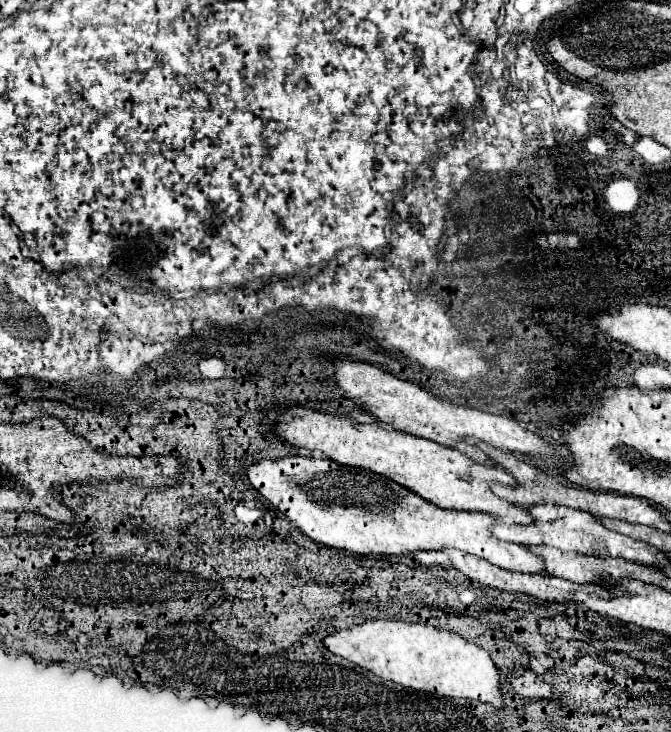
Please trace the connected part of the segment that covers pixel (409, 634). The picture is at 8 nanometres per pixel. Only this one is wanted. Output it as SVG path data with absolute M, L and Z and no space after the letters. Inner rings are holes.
M372 619L354 629L344 629L336 635L328 635L324 639L324 645L332 653L360 665L362 669L368 669L374 675L408 689L444 697L476 699L494 707L504 707L500 697L500 675L490 655L484 649L476 647L472 641L466 641L452 631L440 631L428 625L404 623L396 619Z

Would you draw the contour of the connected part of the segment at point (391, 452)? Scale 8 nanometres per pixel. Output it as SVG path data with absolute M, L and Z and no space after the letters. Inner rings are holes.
M290 407L288 411L284 411L280 415L276 433L296 447L302 447L308 451L324 451L332 461L340 465L362 467L372 473L386 475L392 481L412 489L414 493L418 493L420 497L432 501L442 509L484 511L504 521L522 523L522 525L530 525L534 521L530 515L530 509L508 503L492 493L494 483L500 483L506 487L518 485L510 473L506 473L504 469L474 463L464 453L444 447L436 441L402 433L378 423L360 425L350 419L338 419L334 415L310 411L304 407Z

